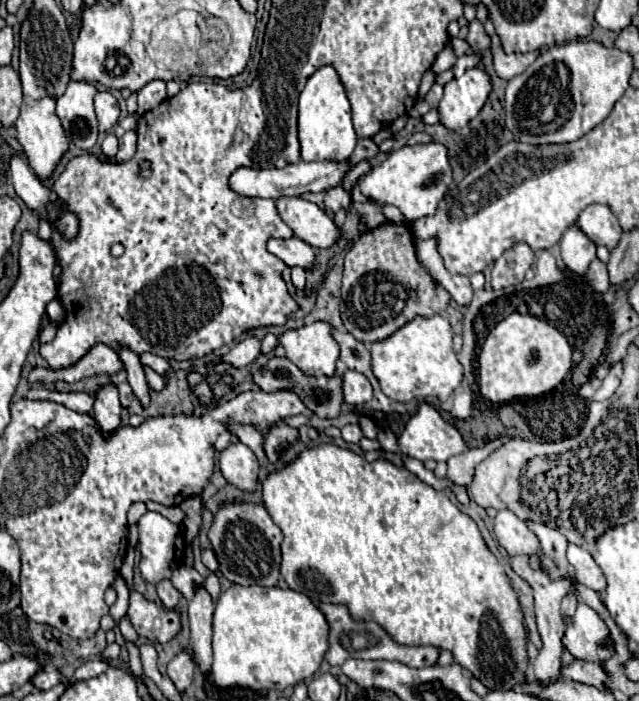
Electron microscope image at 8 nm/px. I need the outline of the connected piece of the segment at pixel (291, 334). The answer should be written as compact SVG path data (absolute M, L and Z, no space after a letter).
M315 321L299 329L285 331L281 345L287 357L309 377L331 377L339 359L339 343L331 335L327 321Z

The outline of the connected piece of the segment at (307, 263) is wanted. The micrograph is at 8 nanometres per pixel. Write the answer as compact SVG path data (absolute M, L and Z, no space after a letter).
M291 237L287 241L283 239L271 239L267 249L277 255L279 259L283 259L287 263L287 267L303 267L305 271L313 269L317 265L317 255L315 249L311 245L307 245L305 241Z

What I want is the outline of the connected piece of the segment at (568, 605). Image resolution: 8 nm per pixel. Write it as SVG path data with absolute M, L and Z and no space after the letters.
M567 593L561 601L561 615L565 615L565 617L573 615L575 609L577 609L577 597L575 597L575 593Z

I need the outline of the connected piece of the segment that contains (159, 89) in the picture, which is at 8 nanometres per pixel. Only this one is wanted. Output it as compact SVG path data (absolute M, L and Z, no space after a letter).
M149 81L145 87L141 87L137 91L137 95L139 95L139 109L137 109L137 113L143 115L143 113L155 109L157 105L161 105L167 99L167 89L165 89L163 81Z

